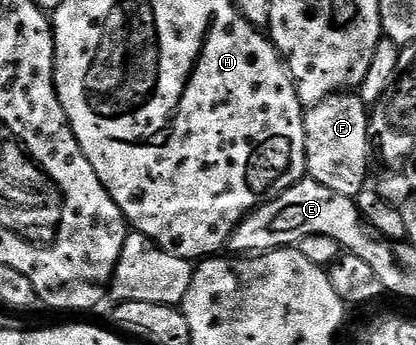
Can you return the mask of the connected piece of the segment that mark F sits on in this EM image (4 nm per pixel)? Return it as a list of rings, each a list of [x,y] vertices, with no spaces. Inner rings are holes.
[[[351,91],[336,92],[333,96],[322,98],[318,106],[307,109],[304,114],[304,137],[306,138],[306,176],[307,179],[334,190],[334,194],[355,198],[369,183],[368,163],[374,160],[372,135],[368,129],[369,105],[359,94]]]

